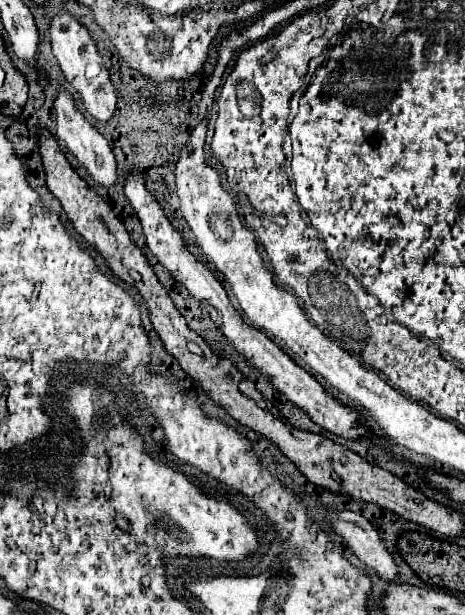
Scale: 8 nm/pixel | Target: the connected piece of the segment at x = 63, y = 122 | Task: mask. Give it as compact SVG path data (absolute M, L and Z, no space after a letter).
M58 91L54 107L56 107L56 113L58 113L58 129L56 129L58 139L66 143L70 153L88 169L90 177L100 187L114 187L116 181L118 181L118 171L116 171L116 159L114 159L114 153L112 153L108 141L82 117L82 113L76 111L74 101L66 91Z

